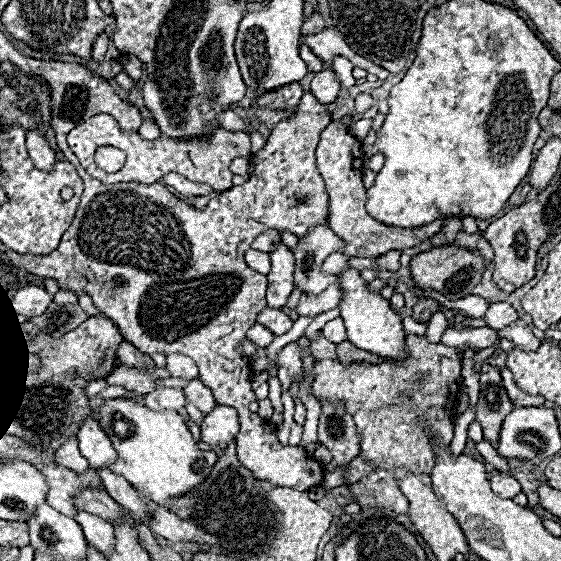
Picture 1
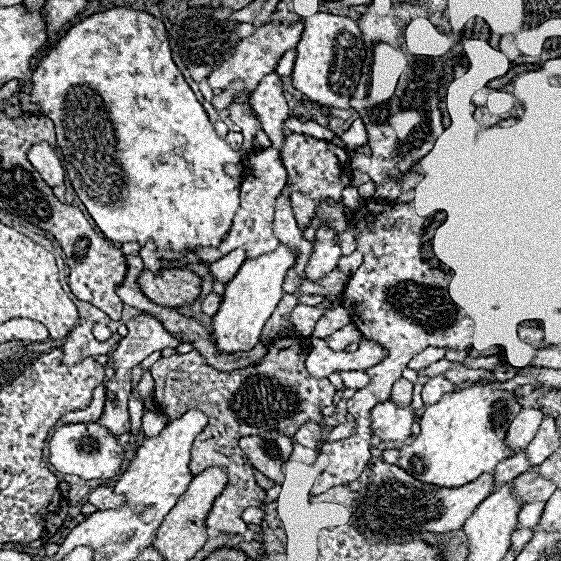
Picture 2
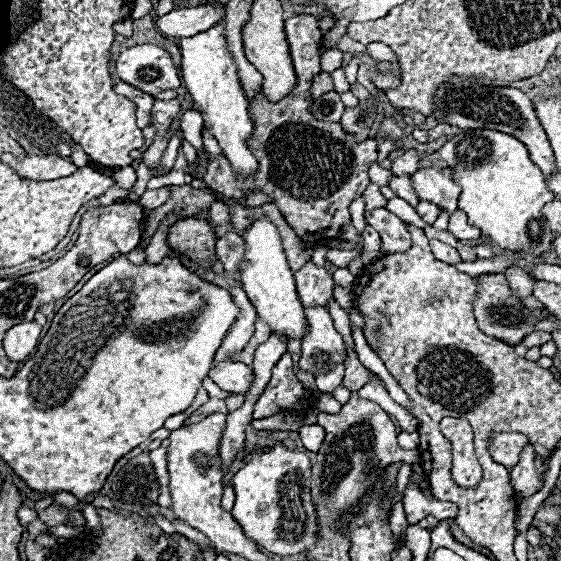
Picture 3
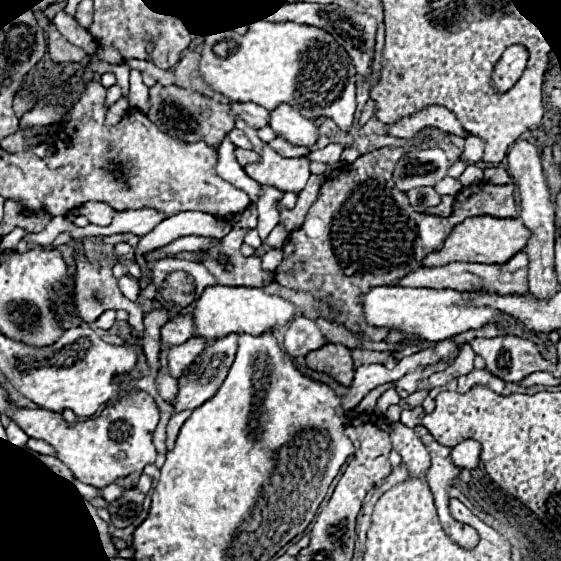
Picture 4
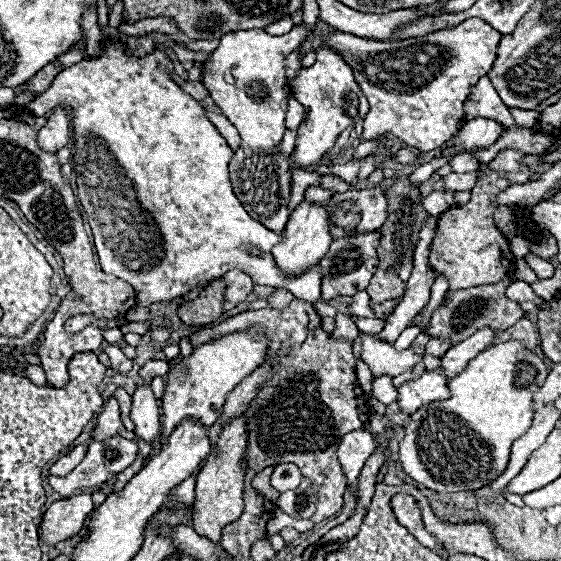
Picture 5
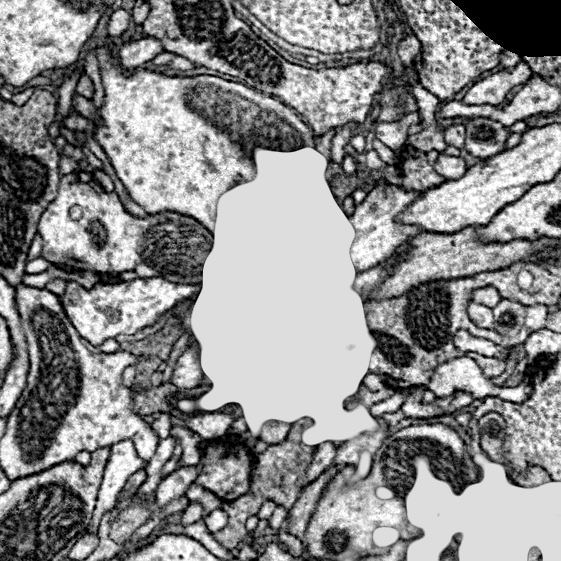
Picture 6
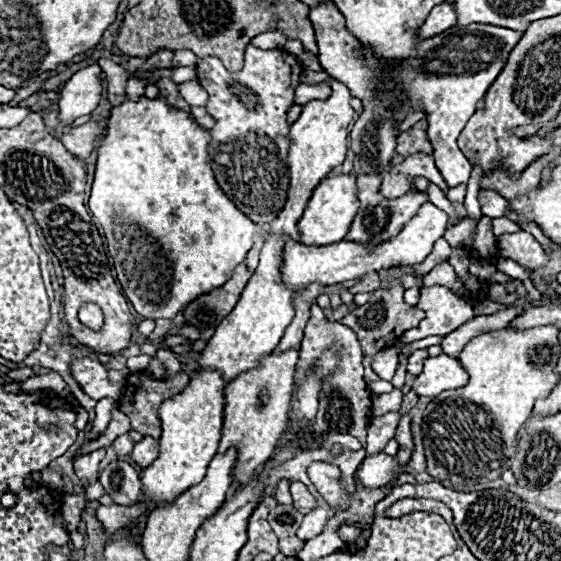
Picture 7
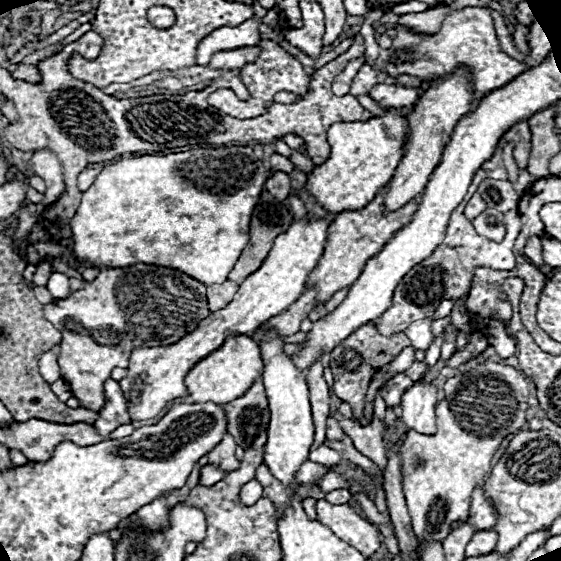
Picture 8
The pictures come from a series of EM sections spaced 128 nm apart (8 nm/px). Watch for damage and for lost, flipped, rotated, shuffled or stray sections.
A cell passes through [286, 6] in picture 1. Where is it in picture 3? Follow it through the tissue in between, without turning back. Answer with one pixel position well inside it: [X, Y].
[273, 507]

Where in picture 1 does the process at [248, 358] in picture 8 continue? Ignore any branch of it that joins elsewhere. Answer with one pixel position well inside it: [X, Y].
[371, 324]

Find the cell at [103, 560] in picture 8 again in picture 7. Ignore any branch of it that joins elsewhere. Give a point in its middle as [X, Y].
[442, 16]

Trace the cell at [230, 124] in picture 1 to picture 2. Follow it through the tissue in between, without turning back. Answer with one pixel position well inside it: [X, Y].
[356, 136]

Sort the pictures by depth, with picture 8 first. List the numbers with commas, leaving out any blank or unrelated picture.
8, 7, 6, 5, 4, 3, 2, 1

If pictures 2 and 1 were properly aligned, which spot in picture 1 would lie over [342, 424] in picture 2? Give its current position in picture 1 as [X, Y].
[262, 421]

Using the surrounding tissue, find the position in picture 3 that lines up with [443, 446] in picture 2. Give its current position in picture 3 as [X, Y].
[483, 165]

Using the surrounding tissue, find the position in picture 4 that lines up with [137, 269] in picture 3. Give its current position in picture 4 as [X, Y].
[322, 438]

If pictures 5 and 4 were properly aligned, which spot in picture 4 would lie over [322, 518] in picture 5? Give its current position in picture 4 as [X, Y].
[442, 138]

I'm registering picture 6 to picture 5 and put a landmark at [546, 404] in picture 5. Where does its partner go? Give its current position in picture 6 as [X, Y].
[374, 559]

